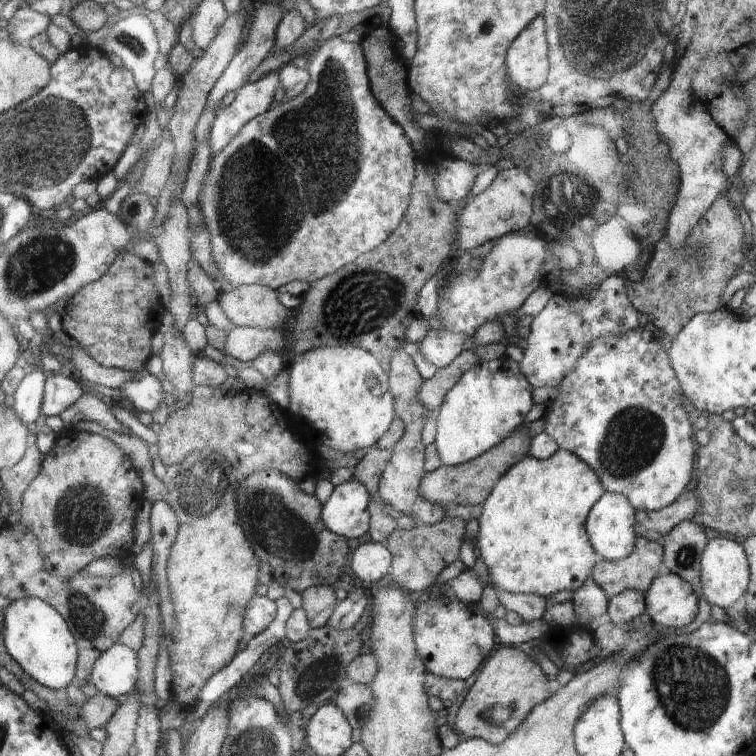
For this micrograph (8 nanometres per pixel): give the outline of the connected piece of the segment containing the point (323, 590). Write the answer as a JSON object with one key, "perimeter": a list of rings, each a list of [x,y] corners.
{"perimeter":[[[315,586],[301,592],[303,596],[302,609],[307,614],[309,625],[312,629],[323,627],[335,609],[336,588],[326,586]]]}

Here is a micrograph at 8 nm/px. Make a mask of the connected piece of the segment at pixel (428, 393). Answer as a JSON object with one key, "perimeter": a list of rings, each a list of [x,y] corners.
{"perimeter":[[[473,349],[462,352],[456,360],[445,368],[439,368],[432,378],[424,379],[418,394],[419,401],[430,407],[430,410],[438,412],[445,402],[448,391],[460,380],[460,377],[470,370],[479,358]]]}

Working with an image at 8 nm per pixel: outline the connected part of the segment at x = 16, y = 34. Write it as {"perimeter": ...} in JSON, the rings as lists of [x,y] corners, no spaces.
{"perimeter":[[[31,4],[22,6],[15,16],[10,20],[8,32],[17,42],[28,44],[32,38],[40,36],[42,32],[48,32],[50,22],[48,14],[42,14]]]}

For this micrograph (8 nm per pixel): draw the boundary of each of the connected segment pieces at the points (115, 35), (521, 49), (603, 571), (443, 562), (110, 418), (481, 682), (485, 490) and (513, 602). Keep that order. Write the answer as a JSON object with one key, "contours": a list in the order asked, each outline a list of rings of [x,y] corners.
{"contours":[[[[143,10],[132,11],[127,17],[118,21],[108,32],[106,44],[103,49],[109,56],[118,55],[126,67],[133,70],[137,78],[138,86],[142,92],[153,90],[153,84],[157,75],[157,60],[160,54],[160,40],[158,40],[157,28],[154,22]]],[[[537,16],[511,42],[506,55],[508,76],[526,92],[537,91],[548,80],[549,45],[545,18]]],[[[639,536],[629,557],[621,561],[599,559],[592,576],[609,600],[628,589],[646,592],[657,578],[662,556],[660,544]]],[[[444,517],[440,522],[416,525],[408,529],[396,527],[388,535],[385,547],[391,552],[390,576],[396,585],[413,595],[423,595],[439,577],[441,572],[454,560],[459,559],[460,546],[465,538],[466,523],[458,517]]],[[[87,393],[70,407],[64,414],[61,414],[64,424],[68,428],[82,420],[91,420],[102,425],[106,429],[112,429],[121,432],[122,424],[118,422],[118,418],[112,414],[109,405],[106,404],[105,398],[98,398],[94,394]]],[[[503,646],[496,650],[486,664],[480,670],[480,674],[476,678],[476,681],[470,688],[470,692],[462,702],[456,715],[454,730],[459,734],[461,738],[465,737],[480,737],[486,739],[486,742],[493,743],[494,745],[502,744],[516,730],[526,716],[544,702],[553,696],[556,684],[550,682],[550,688],[548,688],[548,676],[545,672],[540,670],[540,666],[528,656],[528,652],[524,654],[522,650],[518,648],[512,648],[512,646]]],[[[528,428],[513,434],[512,438],[502,441],[498,446],[493,446],[488,452],[481,454],[480,457],[473,458],[472,461],[466,461],[461,465],[448,466],[442,464],[440,468],[426,473],[422,478],[421,495],[422,499],[426,499],[435,505],[447,507],[462,505],[484,504],[496,488],[497,482],[510,469],[510,466],[516,465],[518,460],[522,460],[524,456],[528,456],[528,448],[530,448],[531,436]]],[[[500,587],[497,588],[499,604],[503,604],[508,611],[517,612],[522,623],[530,623],[543,619],[545,608],[549,600],[538,594],[513,593]]]]}

